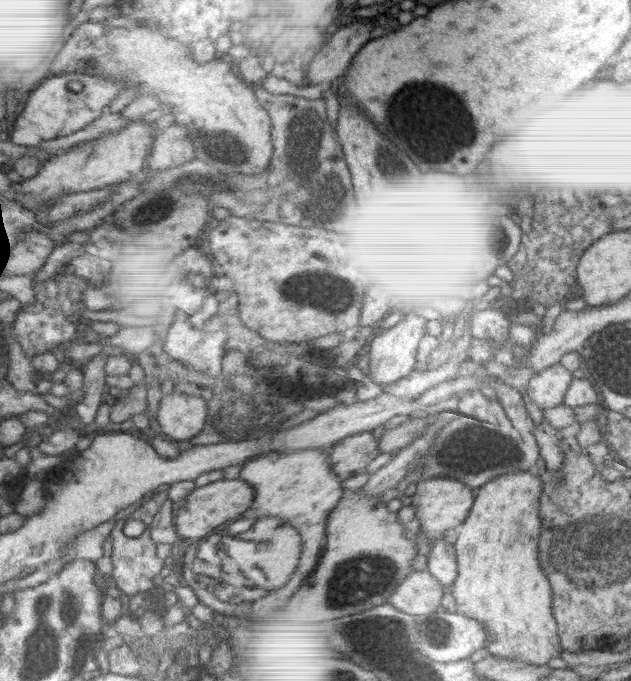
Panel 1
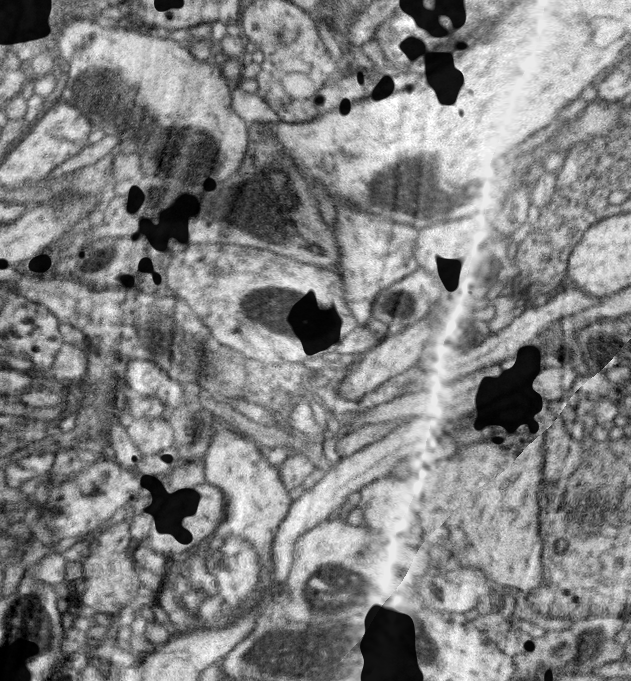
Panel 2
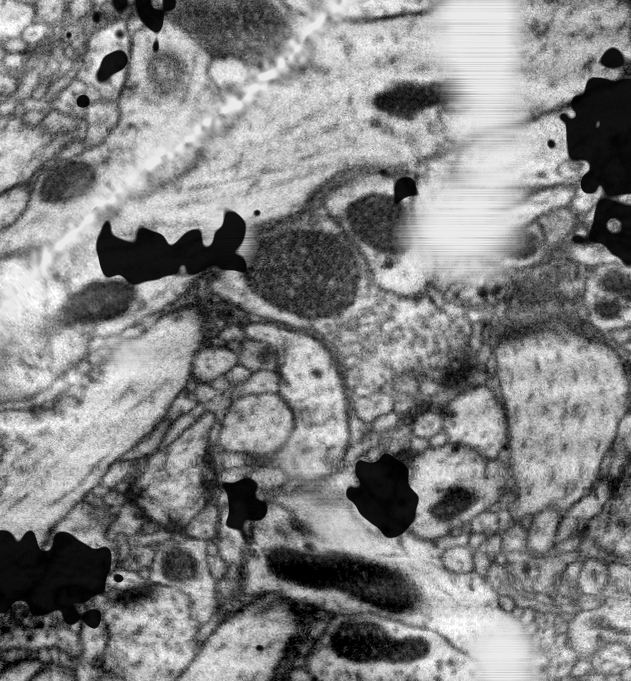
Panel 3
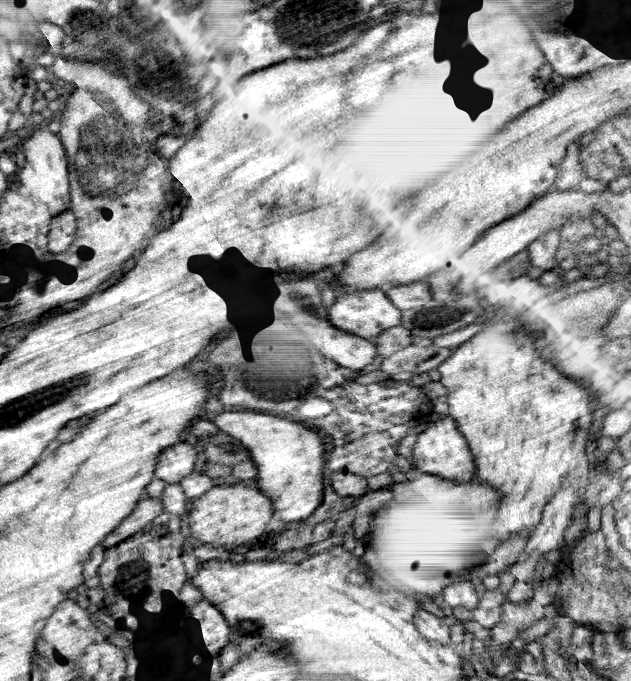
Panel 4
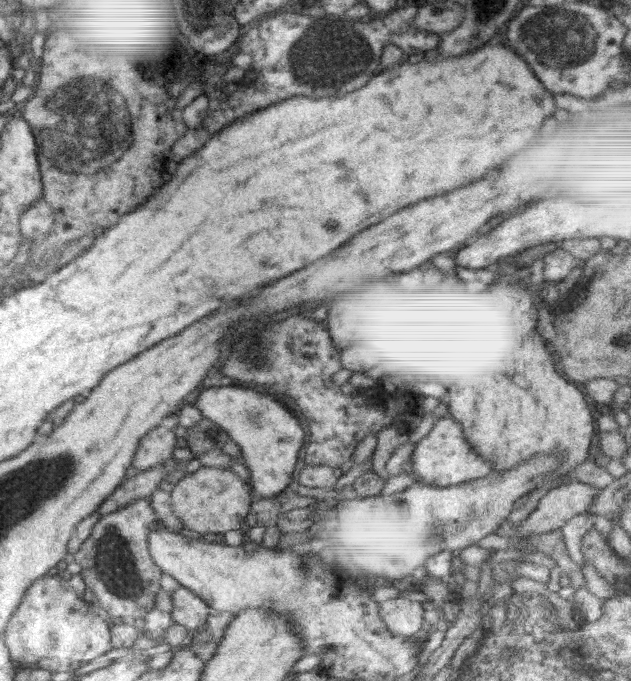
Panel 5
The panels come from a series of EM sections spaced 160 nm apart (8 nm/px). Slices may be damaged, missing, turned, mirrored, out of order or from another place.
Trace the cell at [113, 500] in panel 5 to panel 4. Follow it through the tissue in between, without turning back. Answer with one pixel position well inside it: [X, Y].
[150, 508]

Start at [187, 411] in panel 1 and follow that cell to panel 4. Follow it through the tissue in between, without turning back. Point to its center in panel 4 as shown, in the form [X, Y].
[177, 460]

